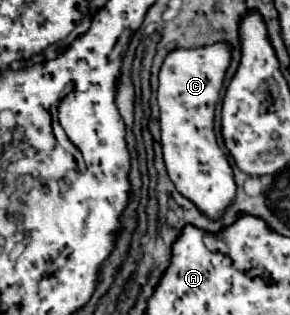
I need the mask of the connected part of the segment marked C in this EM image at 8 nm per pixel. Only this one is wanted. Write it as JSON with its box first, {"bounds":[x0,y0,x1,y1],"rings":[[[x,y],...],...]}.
{"bounds":[157,42,235,220],"rings":[[[215,42],[203,48],[173,50],[159,72],[157,102],[161,110],[161,146],[163,158],[175,188],[191,200],[209,220],[219,220],[235,200],[233,168],[217,144],[213,130],[215,106],[231,64],[233,48],[229,42]]]}

